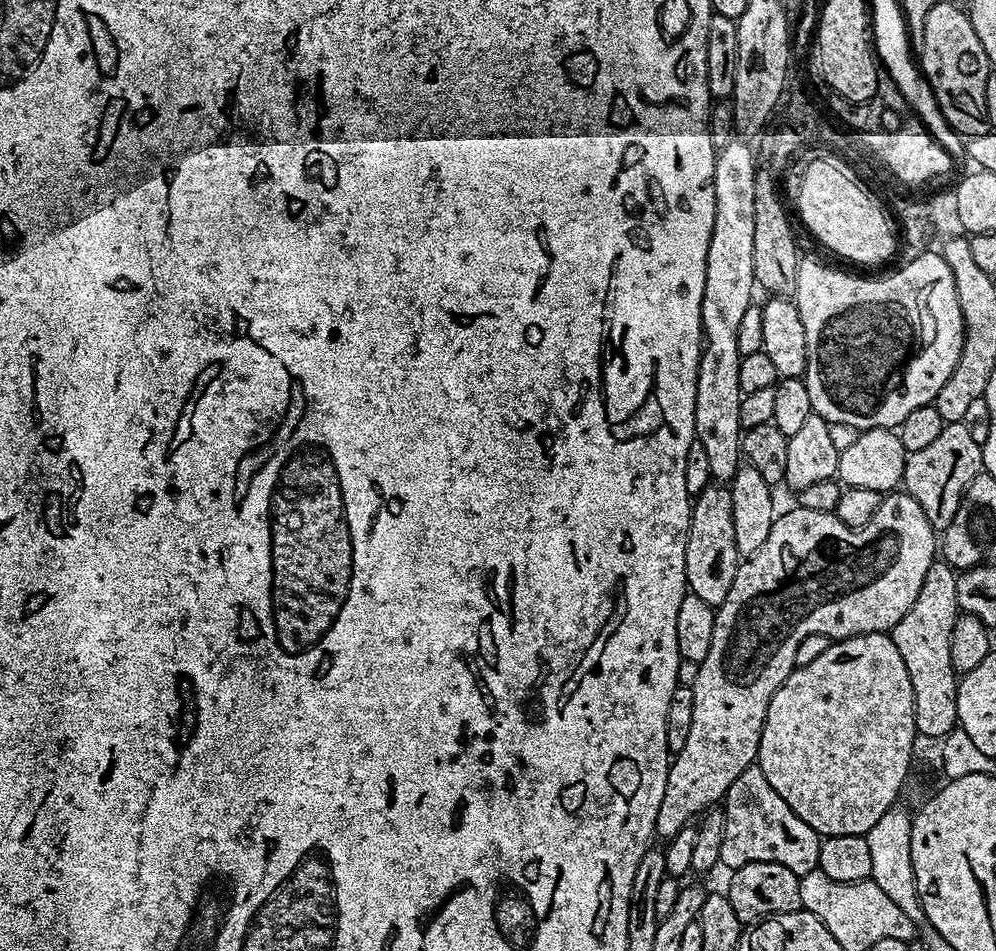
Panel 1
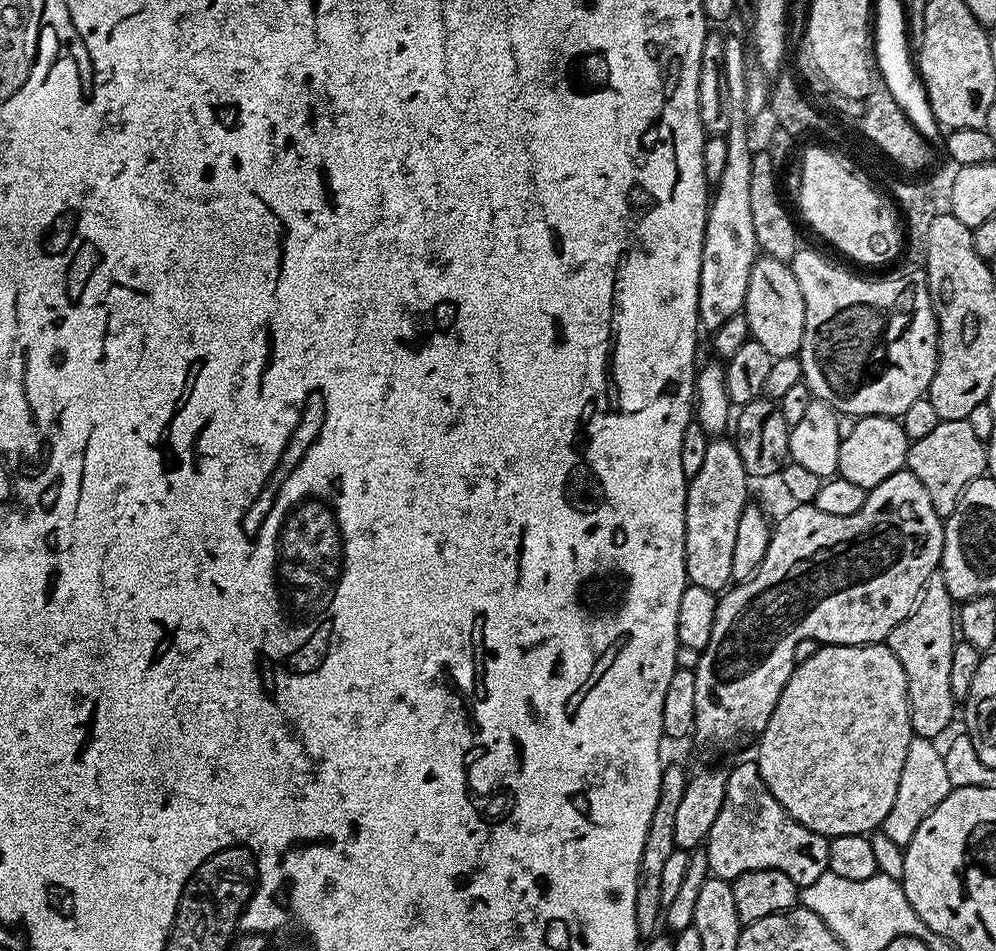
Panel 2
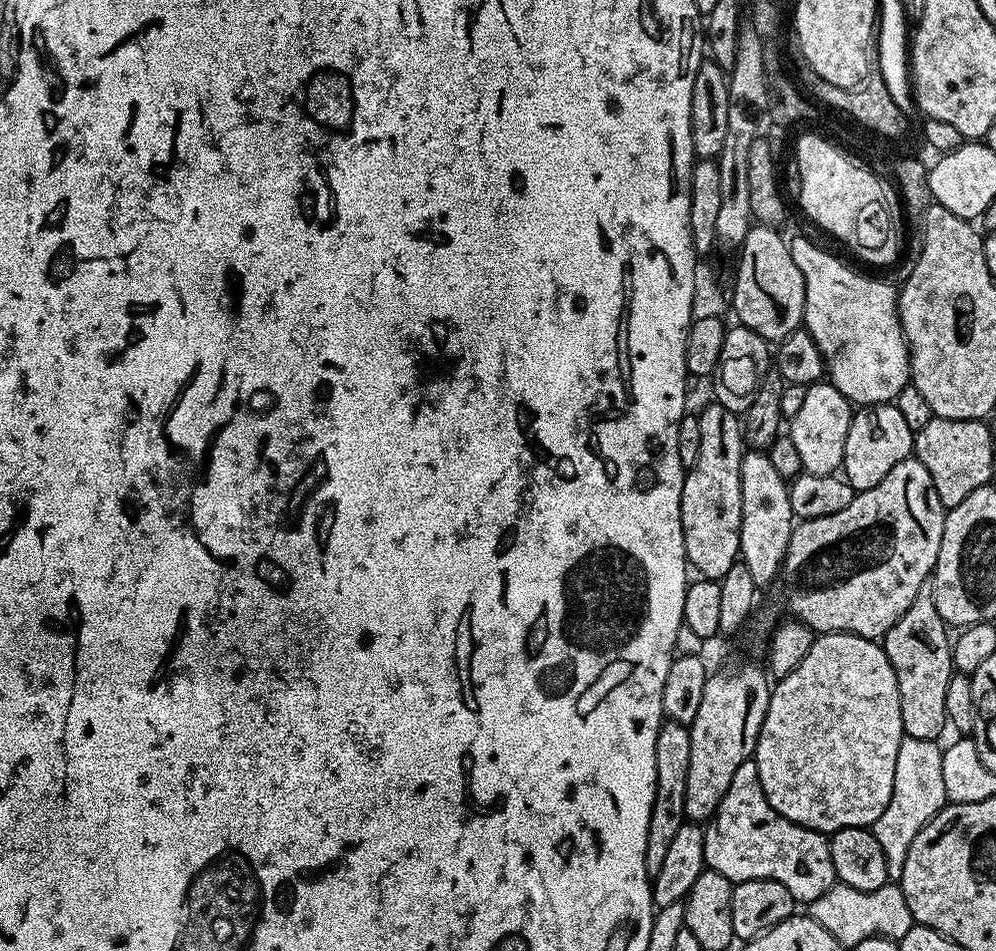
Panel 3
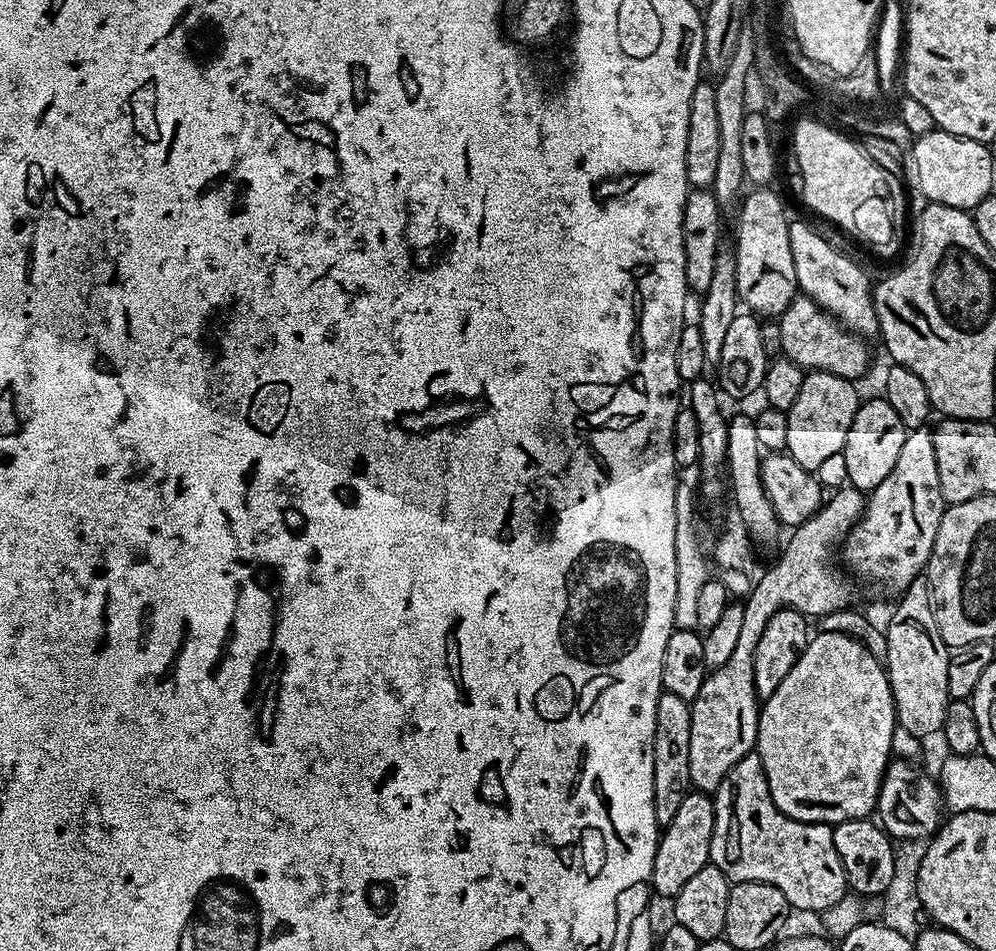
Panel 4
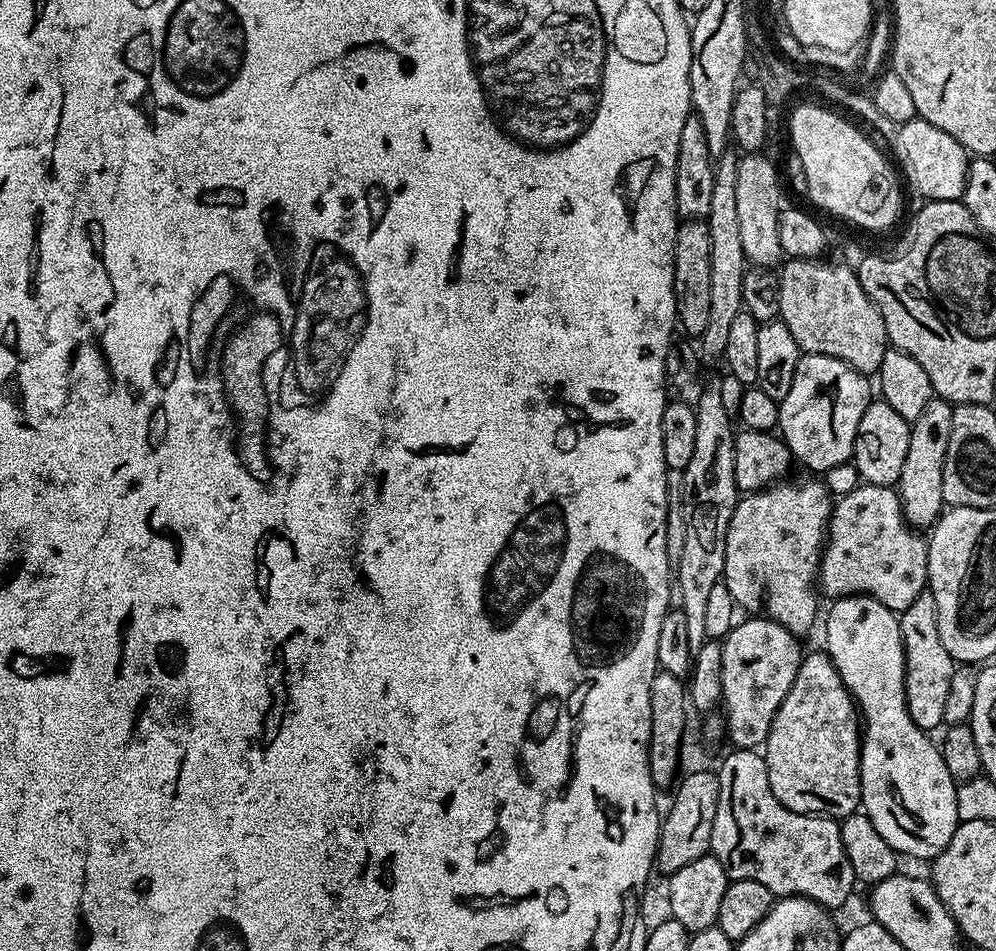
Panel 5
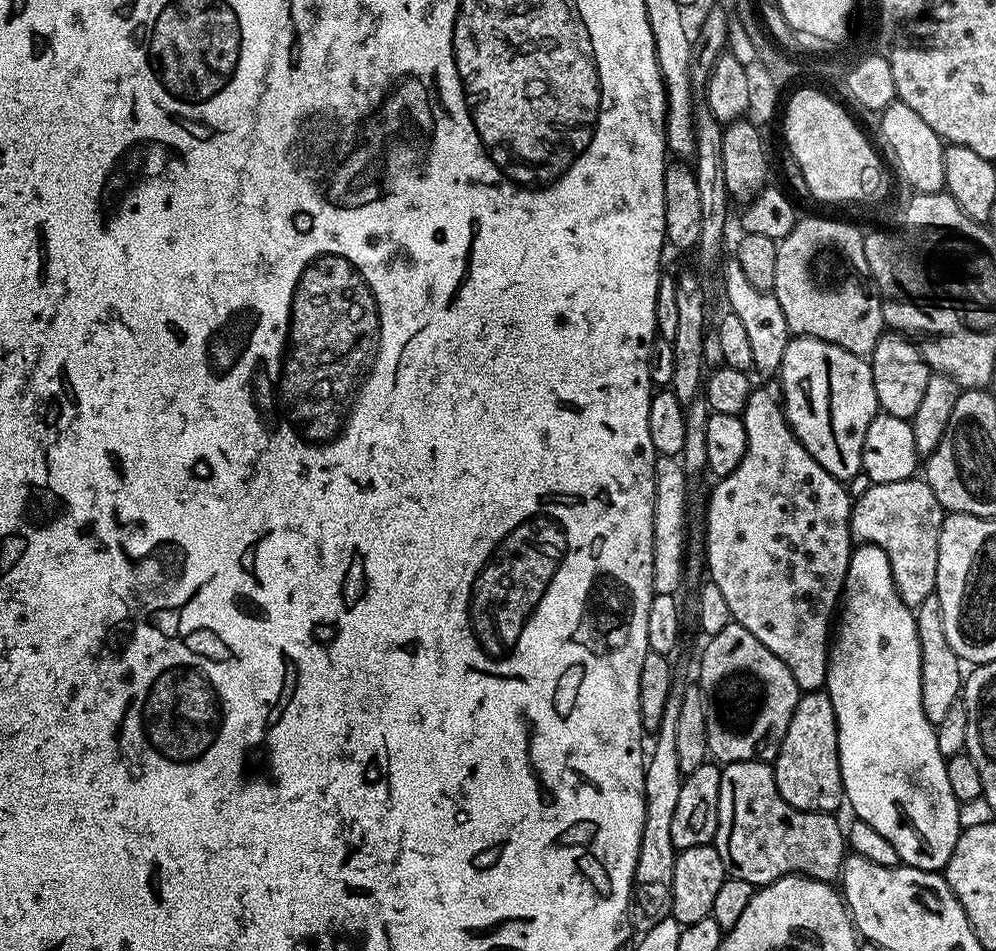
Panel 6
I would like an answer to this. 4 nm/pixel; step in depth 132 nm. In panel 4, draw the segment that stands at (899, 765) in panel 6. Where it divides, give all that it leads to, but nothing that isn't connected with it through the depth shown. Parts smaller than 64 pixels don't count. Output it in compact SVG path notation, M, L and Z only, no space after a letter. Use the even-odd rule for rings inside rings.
M893 759L884 772L884 781L876 799L879 823L889 837L900 842L927 841L942 823L942 795L939 783L911 766L913 765L907 759Z

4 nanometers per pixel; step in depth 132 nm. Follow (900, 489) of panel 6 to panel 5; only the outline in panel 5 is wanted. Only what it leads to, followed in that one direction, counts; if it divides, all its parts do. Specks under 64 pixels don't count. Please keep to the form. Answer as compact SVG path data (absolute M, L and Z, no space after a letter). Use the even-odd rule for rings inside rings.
M861 483L860 488L856 488L853 492L848 492L844 497L835 501L832 509L832 517L828 520L828 534L824 551L820 558L820 570L818 573L818 588L821 593L824 592L828 598L839 598L841 596L873 596L878 602L882 602L882 606L886 606L894 613L905 612L914 602L914 598L918 598L918 594L925 591L928 582L928 542L927 539L919 531L913 530L908 521L904 518L904 510L900 506L900 497L897 489L892 486L883 484L866 484Z

